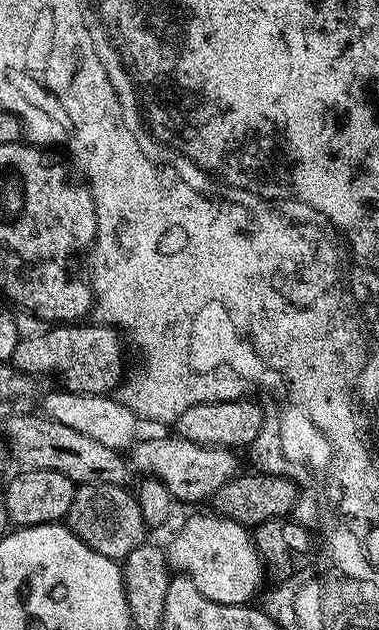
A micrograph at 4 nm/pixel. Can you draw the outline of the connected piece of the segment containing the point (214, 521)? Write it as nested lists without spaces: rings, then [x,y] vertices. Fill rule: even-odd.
[[[218,513],[211,515],[191,515],[179,527],[179,532],[171,539],[171,544],[166,544],[167,564],[172,572],[186,575],[201,589],[209,601],[217,601],[221,605],[237,605],[242,607],[250,604],[251,599],[259,591],[259,586],[263,583],[263,567],[265,560],[255,547],[255,536],[248,528],[243,527],[237,521],[226,519]]]

